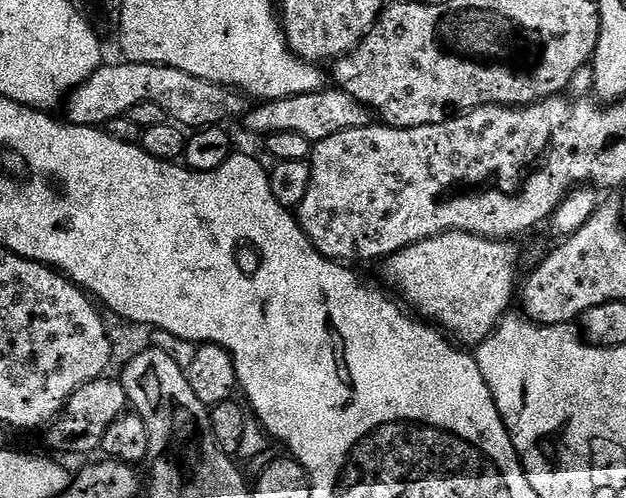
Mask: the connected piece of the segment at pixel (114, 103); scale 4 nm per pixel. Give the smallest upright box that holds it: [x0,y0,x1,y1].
[64,63,248,130]

